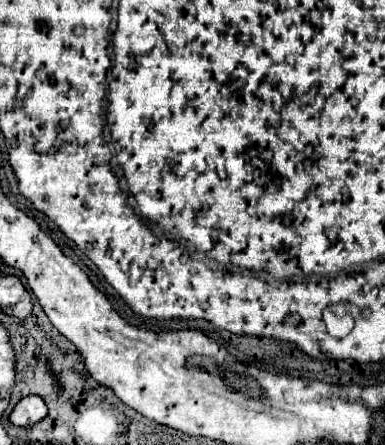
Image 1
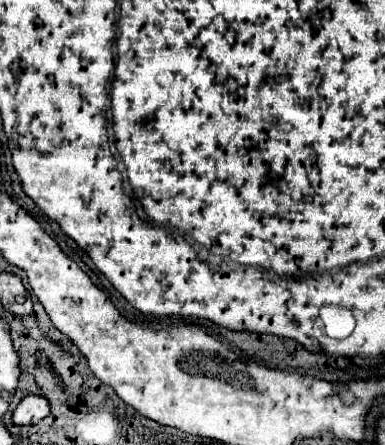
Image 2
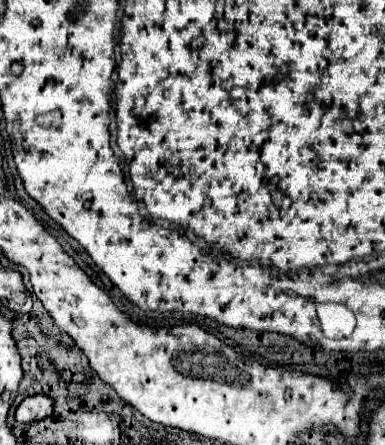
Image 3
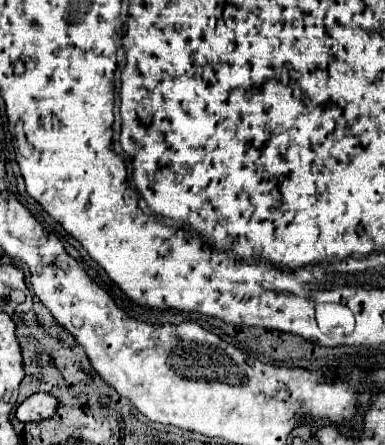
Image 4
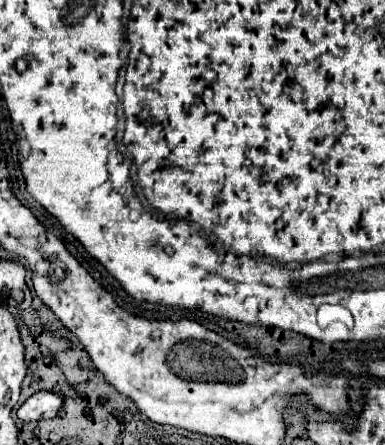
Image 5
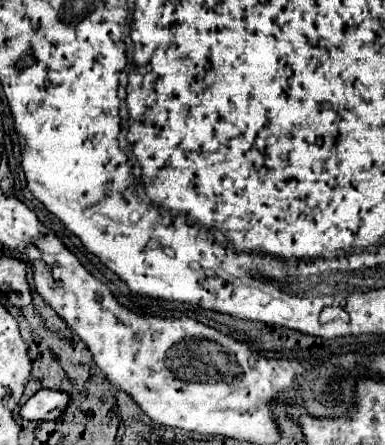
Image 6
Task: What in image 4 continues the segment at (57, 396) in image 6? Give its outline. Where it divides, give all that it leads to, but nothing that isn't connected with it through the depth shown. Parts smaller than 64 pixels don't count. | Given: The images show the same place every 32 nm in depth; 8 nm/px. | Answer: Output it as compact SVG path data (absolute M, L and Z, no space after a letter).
M36 392L18 406L16 418L20 422L40 422L44 418L52 418L56 414L56 406L58 406L56 396L48 392Z

